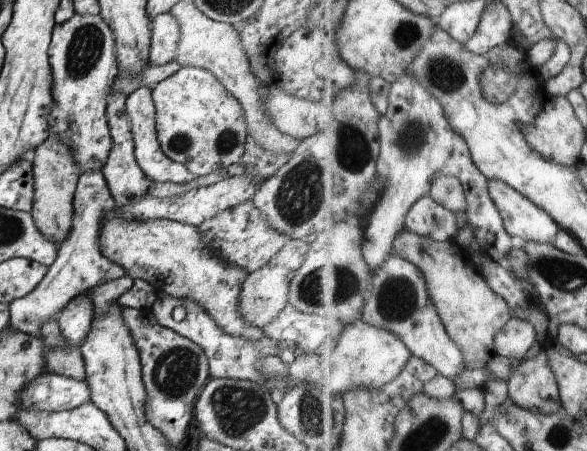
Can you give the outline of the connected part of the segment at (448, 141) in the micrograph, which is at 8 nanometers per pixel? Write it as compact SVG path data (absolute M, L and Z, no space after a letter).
M407 73L394 83L391 107L380 119L380 134L382 145L382 152L379 156L380 175L388 180L388 185L372 212L371 222L367 229L369 239L365 241L364 245L366 258L376 271L387 264L397 253L396 241L399 239L400 233L408 227L408 217L413 207L419 203L420 199L431 196L436 181L440 177L448 175L454 175L463 180L470 201L470 210L467 215L477 228L478 243L483 247L483 251L489 252L497 261L505 263L516 247L526 247L529 241L509 233L504 213L501 211L500 205L493 199L491 179L477 165L469 142L454 128L442 101L433 95L433 92L419 78Z

